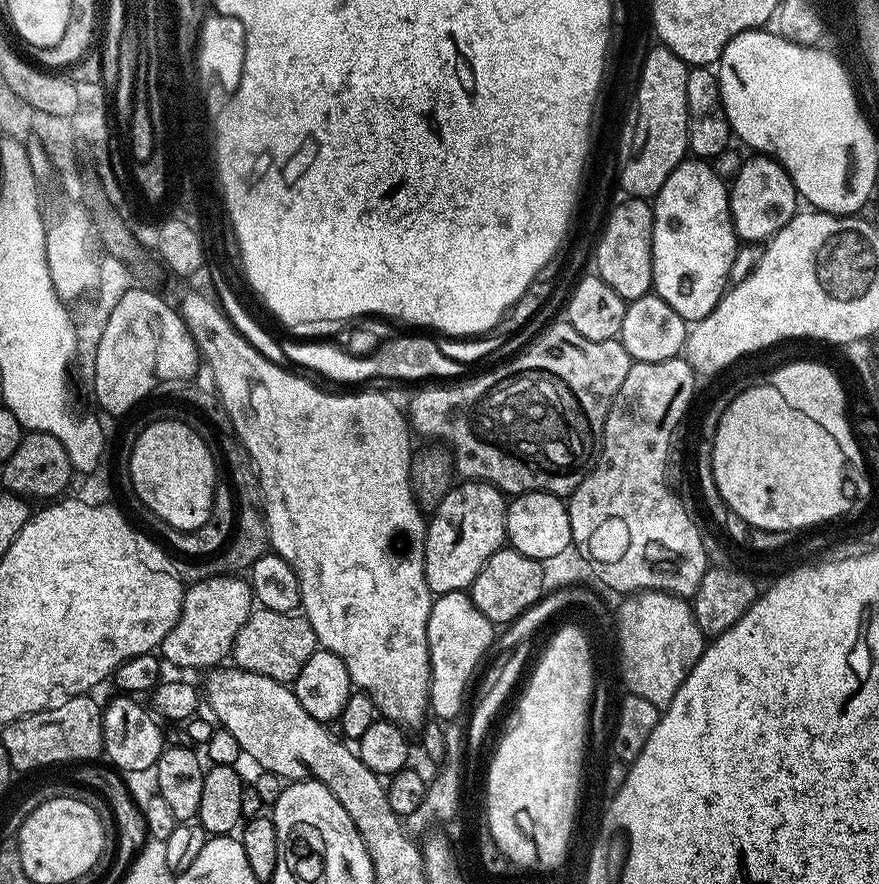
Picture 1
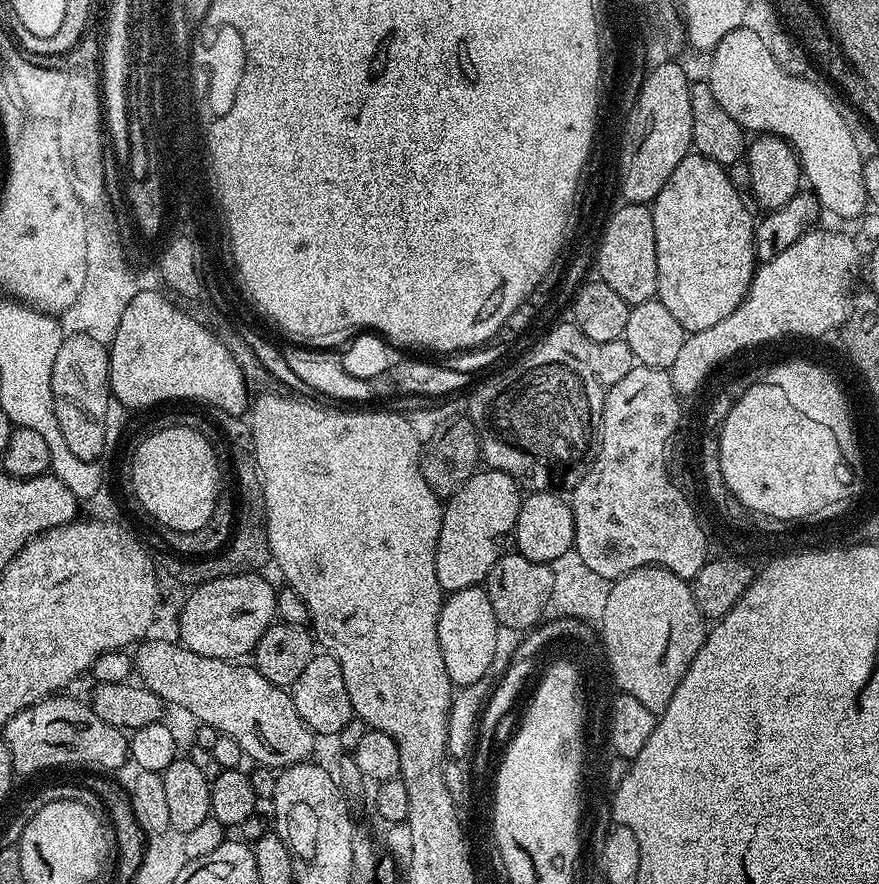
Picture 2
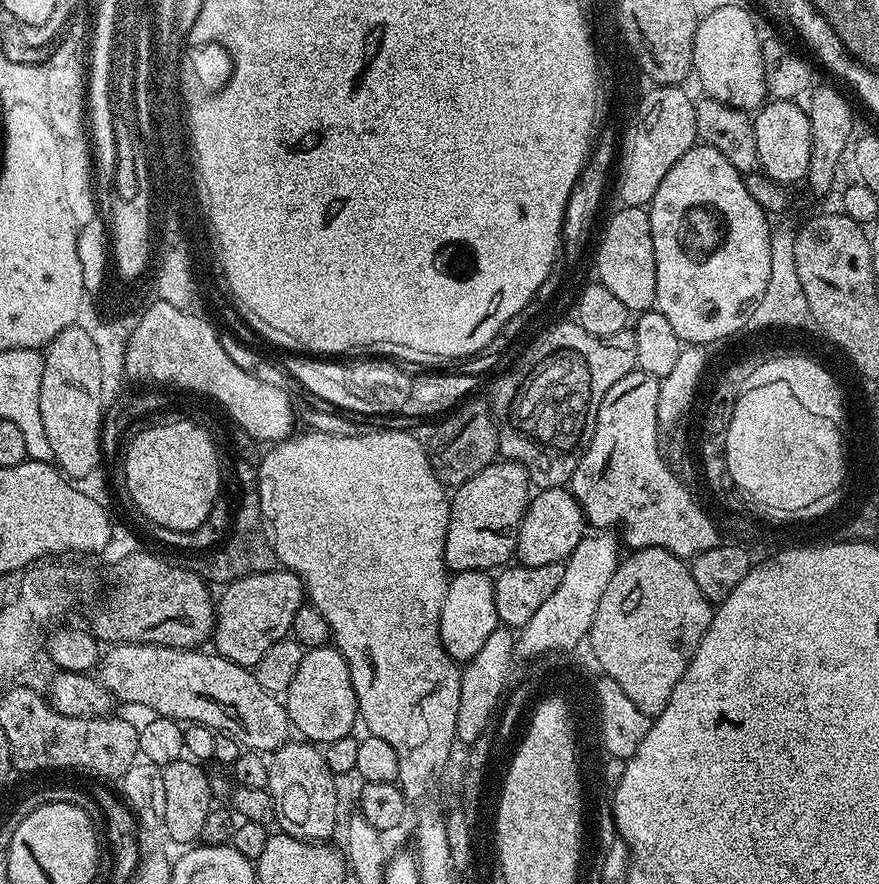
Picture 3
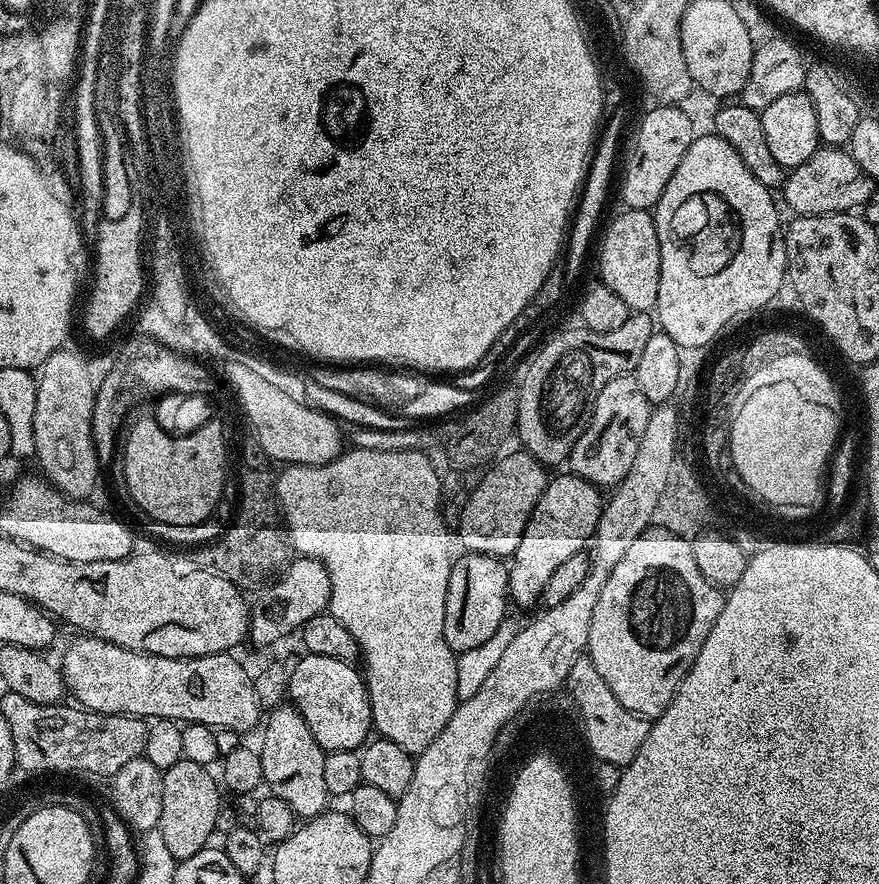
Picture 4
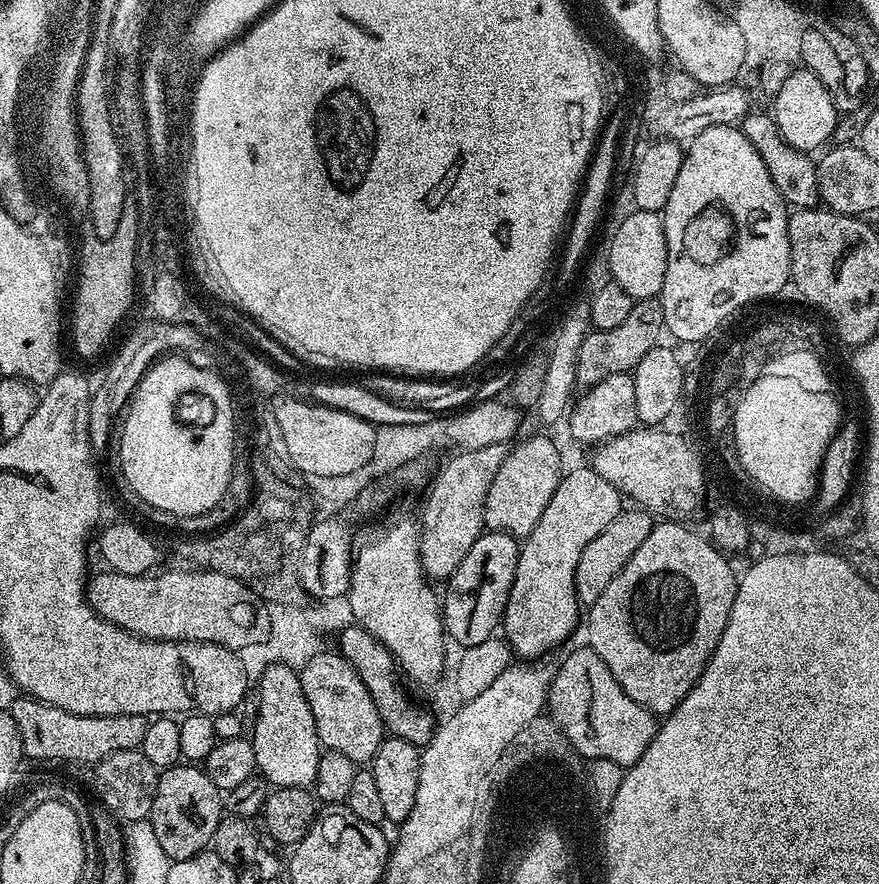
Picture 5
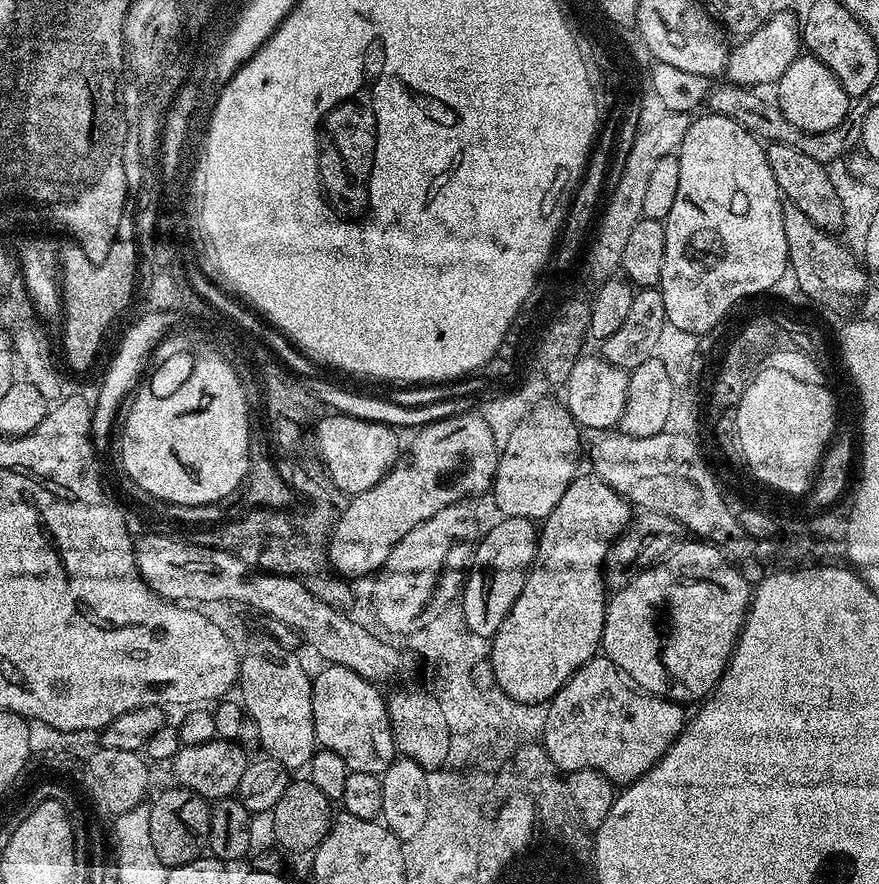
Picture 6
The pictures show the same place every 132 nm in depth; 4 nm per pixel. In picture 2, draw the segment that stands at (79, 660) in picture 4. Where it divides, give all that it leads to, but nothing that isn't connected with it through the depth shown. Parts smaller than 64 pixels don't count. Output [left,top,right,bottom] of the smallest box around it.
[134,639,313,770]

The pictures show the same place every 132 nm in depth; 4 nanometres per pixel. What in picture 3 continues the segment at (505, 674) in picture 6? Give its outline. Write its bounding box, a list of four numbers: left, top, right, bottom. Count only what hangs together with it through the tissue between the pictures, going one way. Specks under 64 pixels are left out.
[515,487,585,568]

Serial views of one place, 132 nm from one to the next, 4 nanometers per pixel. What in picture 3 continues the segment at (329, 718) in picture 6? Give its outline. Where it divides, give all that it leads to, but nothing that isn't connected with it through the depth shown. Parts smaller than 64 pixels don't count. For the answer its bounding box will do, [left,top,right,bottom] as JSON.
[286,646,358,746]

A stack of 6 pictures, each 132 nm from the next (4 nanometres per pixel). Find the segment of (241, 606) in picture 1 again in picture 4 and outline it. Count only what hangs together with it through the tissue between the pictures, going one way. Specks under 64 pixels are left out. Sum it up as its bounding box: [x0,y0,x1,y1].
[248,555,330,644]

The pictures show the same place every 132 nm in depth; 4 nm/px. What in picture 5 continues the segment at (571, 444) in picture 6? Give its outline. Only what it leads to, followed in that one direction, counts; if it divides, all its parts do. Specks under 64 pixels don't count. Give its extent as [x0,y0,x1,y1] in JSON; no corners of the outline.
[484,434,562,538]

